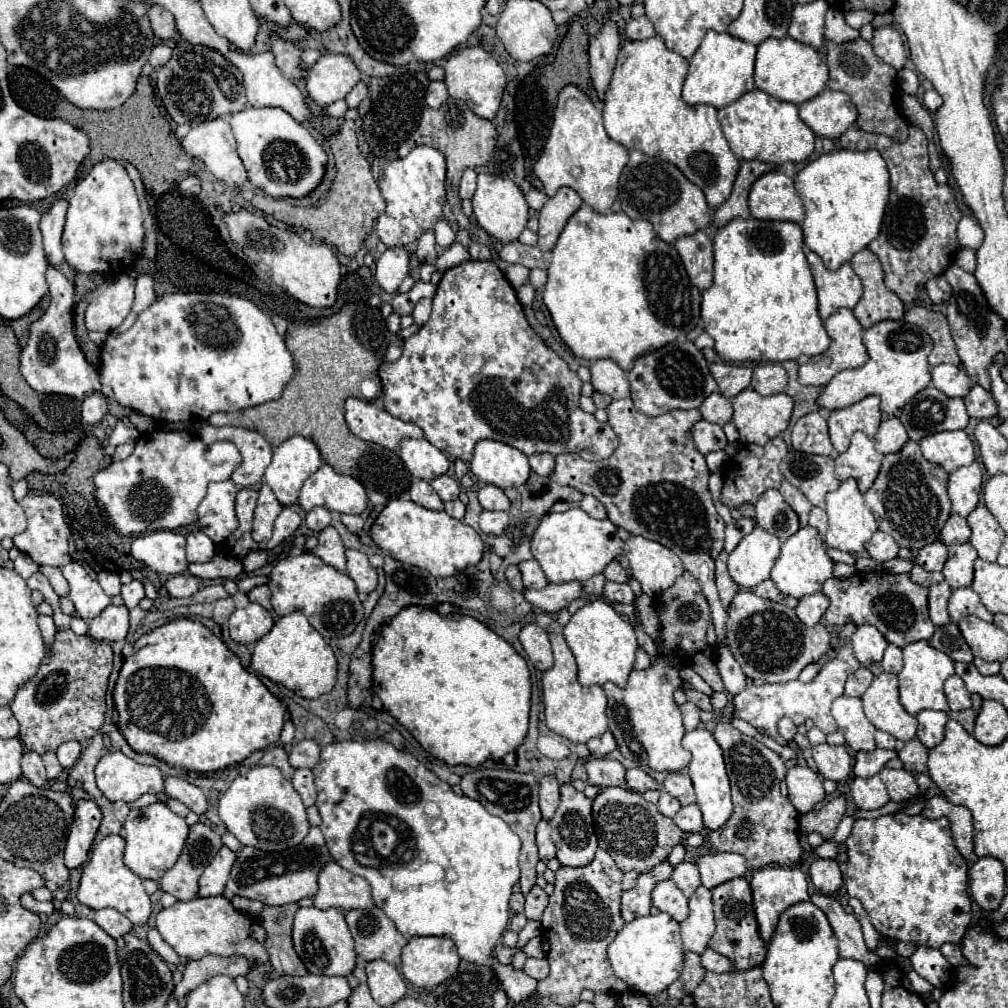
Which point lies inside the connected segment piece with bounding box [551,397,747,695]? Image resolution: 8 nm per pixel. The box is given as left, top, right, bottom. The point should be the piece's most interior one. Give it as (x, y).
(655, 484)

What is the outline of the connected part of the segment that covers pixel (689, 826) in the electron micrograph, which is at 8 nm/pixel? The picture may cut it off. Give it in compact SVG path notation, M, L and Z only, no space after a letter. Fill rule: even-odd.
M685 805L679 809L679 813L673 817L675 825L685 833L701 833L705 829L701 811L697 805Z

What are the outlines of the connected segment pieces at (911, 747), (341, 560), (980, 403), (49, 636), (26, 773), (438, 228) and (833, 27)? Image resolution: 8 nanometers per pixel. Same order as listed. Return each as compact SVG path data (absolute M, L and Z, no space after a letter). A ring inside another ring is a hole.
M919 739L909 741L901 751L899 759L903 761L903 769L909 773L925 773L927 771L927 749Z
M325 527L323 531L319 531L317 535L319 545L315 549L311 549L313 555L317 555L319 559L323 559L327 565L331 565L337 571L345 571L345 545L339 537L339 533L335 531L335 527Z
M975 385L967 397L963 397L965 401L965 407L967 407L967 413L969 417L975 417L975 419L989 419L989 417L995 417L997 415L997 405L995 405L995 399L991 397L989 391L985 391L983 387Z
M39 617L39 627L41 627L41 633L43 633L45 641L47 641L49 645L53 645L55 633L57 633L57 629L55 629L55 625L53 625L53 617Z
M25 751L23 759L21 759L21 769L23 769L23 777L27 781L31 781L35 787L43 787L47 783L45 777L45 765L41 761L41 757L33 751Z
M439 219L439 221L437 221L437 225L435 225L435 237L437 237L437 245L443 247L443 249L449 247L449 245L453 245L455 233L453 233L453 229L447 225L445 219Z
M829 9L827 11L827 19L825 19L825 37L835 41L835 43L845 43L845 41L857 41L859 39L859 31L849 27L841 15L841 11L837 9Z

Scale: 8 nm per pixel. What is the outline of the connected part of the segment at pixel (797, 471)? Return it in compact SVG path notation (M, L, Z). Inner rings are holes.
M791 449L781 461L781 473L817 507L825 507L825 495L841 485L841 481L833 475L831 457L807 455L795 449Z

